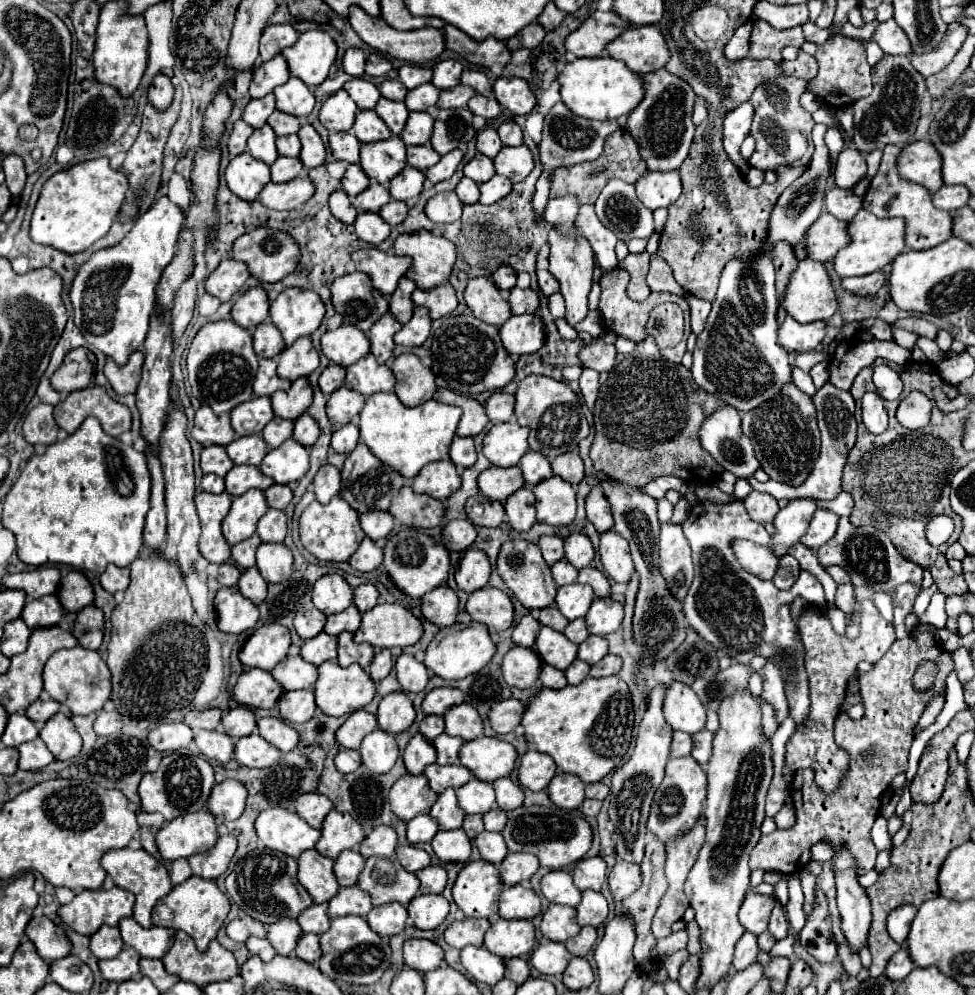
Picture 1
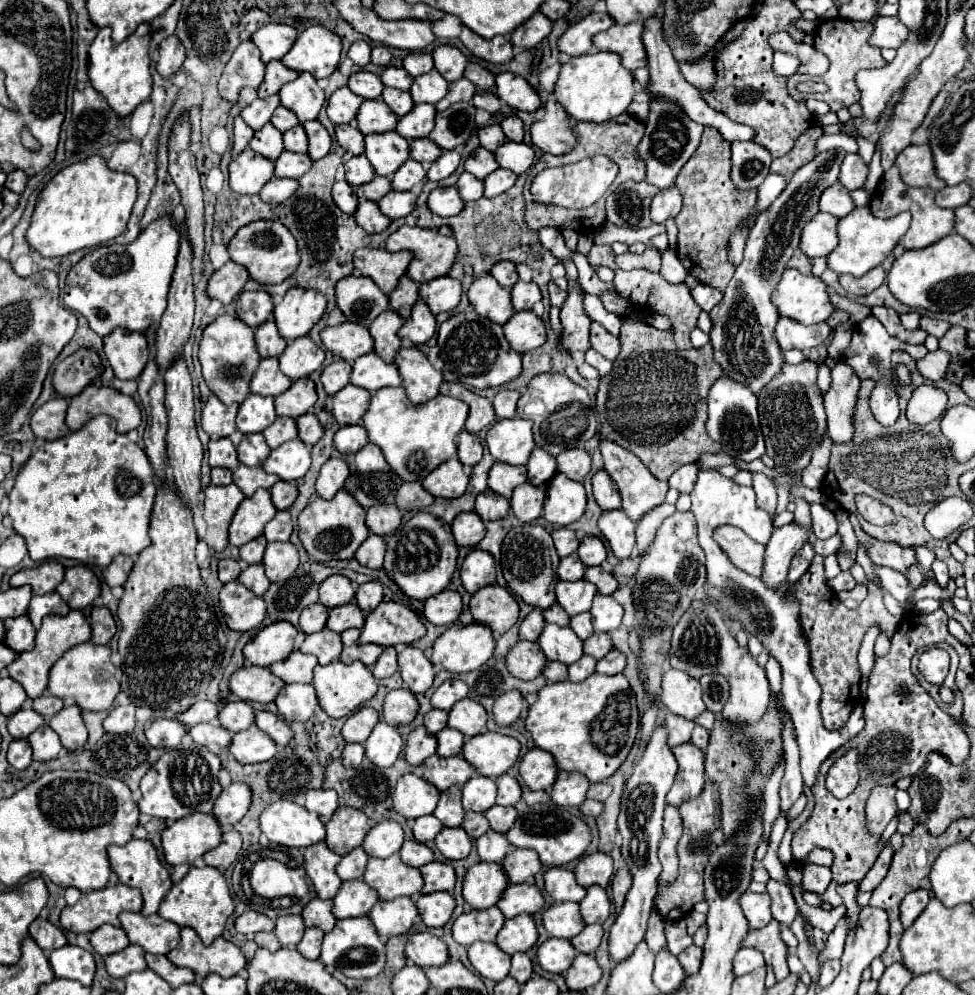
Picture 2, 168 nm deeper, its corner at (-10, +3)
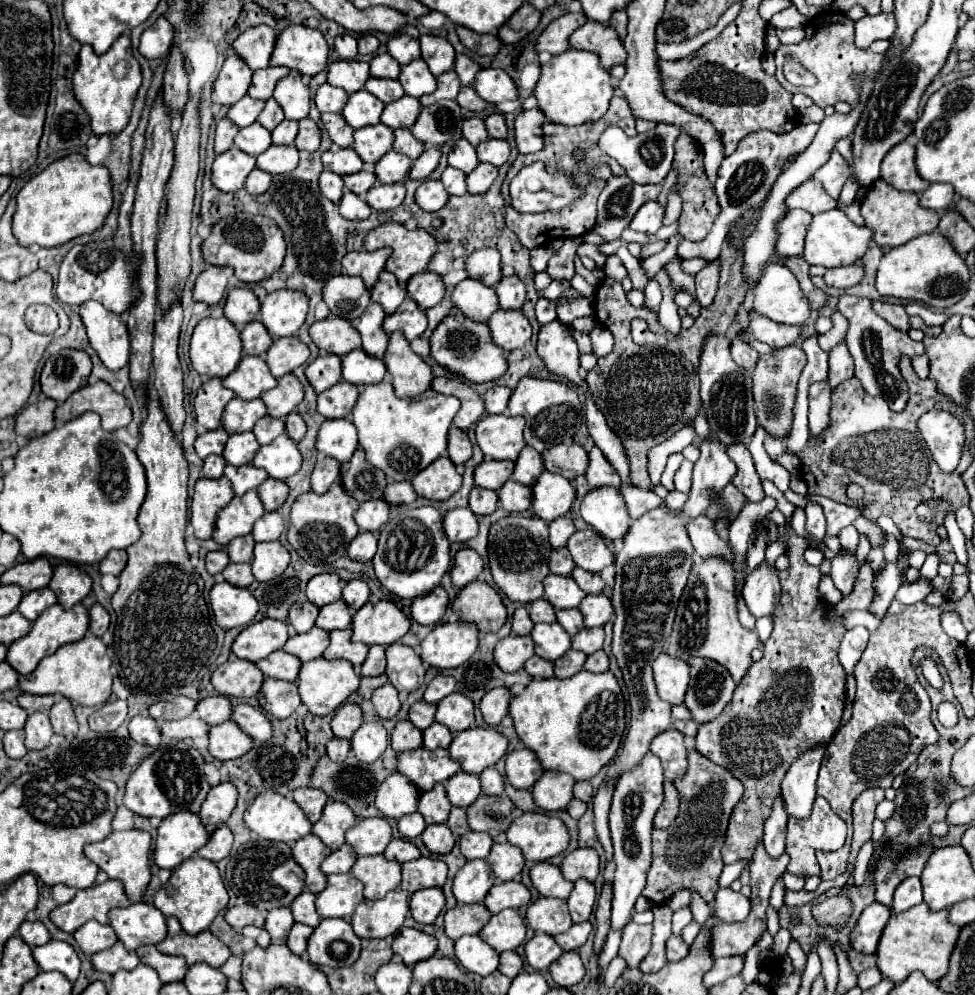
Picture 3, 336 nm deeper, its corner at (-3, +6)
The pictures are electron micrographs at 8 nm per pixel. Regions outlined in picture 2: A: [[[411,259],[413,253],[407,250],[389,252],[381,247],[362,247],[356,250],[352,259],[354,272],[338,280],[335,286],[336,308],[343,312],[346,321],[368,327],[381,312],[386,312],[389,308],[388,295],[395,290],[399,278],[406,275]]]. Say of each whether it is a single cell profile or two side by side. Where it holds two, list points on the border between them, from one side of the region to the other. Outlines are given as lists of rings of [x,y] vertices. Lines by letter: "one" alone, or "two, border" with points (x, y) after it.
A: two, border (354, 272), (369, 277), (387, 295)

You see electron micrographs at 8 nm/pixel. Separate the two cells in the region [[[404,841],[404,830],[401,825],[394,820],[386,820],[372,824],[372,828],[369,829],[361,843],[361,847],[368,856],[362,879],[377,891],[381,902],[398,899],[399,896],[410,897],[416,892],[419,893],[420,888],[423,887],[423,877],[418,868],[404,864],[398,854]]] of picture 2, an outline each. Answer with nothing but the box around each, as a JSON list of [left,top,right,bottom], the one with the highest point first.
[[361,820,404,858],[362,853,423,902]]

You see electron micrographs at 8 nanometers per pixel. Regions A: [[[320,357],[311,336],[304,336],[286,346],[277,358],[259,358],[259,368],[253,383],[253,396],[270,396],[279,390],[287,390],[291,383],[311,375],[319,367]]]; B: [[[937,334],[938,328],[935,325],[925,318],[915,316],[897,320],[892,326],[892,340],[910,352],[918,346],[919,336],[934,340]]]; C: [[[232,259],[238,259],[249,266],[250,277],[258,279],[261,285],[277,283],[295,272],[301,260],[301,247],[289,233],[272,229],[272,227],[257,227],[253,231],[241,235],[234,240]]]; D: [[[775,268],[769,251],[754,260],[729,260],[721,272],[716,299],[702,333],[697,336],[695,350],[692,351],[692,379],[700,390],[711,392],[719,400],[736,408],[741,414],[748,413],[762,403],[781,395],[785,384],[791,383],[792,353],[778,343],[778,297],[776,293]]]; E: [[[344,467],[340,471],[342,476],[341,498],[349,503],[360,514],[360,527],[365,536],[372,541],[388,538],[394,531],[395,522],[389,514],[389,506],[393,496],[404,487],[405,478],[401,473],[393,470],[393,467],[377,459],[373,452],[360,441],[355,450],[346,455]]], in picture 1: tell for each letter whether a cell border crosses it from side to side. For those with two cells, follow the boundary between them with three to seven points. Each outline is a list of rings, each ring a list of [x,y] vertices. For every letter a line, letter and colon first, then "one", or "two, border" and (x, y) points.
A: two, border (276, 358), (276, 372), (291, 382)
B: two, border (893, 325), (907, 330), (920, 335)
C: one
D: one
E: two, border (387, 511), (375, 509), (360, 514)

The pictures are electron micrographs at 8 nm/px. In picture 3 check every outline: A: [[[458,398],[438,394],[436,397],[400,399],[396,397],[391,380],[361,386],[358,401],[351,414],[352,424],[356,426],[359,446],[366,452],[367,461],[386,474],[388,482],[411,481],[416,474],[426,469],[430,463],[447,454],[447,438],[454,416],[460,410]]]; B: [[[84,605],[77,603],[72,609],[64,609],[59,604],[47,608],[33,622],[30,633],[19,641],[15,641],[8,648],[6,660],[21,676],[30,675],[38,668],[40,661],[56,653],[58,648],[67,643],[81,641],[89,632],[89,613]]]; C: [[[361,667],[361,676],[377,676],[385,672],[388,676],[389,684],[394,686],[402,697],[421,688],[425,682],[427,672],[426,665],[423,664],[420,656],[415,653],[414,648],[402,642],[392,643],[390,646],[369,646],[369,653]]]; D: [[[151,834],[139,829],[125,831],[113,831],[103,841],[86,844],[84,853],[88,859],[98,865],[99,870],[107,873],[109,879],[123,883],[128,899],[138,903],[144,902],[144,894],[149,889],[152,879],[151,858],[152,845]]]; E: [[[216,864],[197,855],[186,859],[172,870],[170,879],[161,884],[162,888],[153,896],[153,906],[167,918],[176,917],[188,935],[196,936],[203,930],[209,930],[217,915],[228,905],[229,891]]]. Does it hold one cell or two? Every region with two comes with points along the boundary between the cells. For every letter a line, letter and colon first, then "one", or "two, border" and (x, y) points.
A: one
B: one
C: two, border (385, 646), (385, 659), (386, 671)
D: one
E: one

